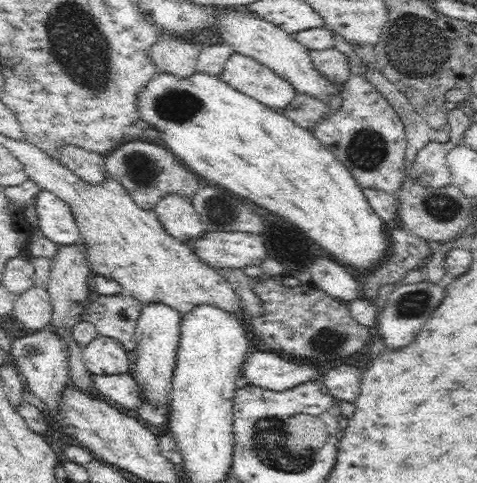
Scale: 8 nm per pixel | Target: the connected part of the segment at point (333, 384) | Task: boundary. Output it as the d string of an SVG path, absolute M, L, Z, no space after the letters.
M341 364L334 369L328 370L324 385L331 391L331 395L339 401L354 403L360 395L360 379L362 373L356 367Z

